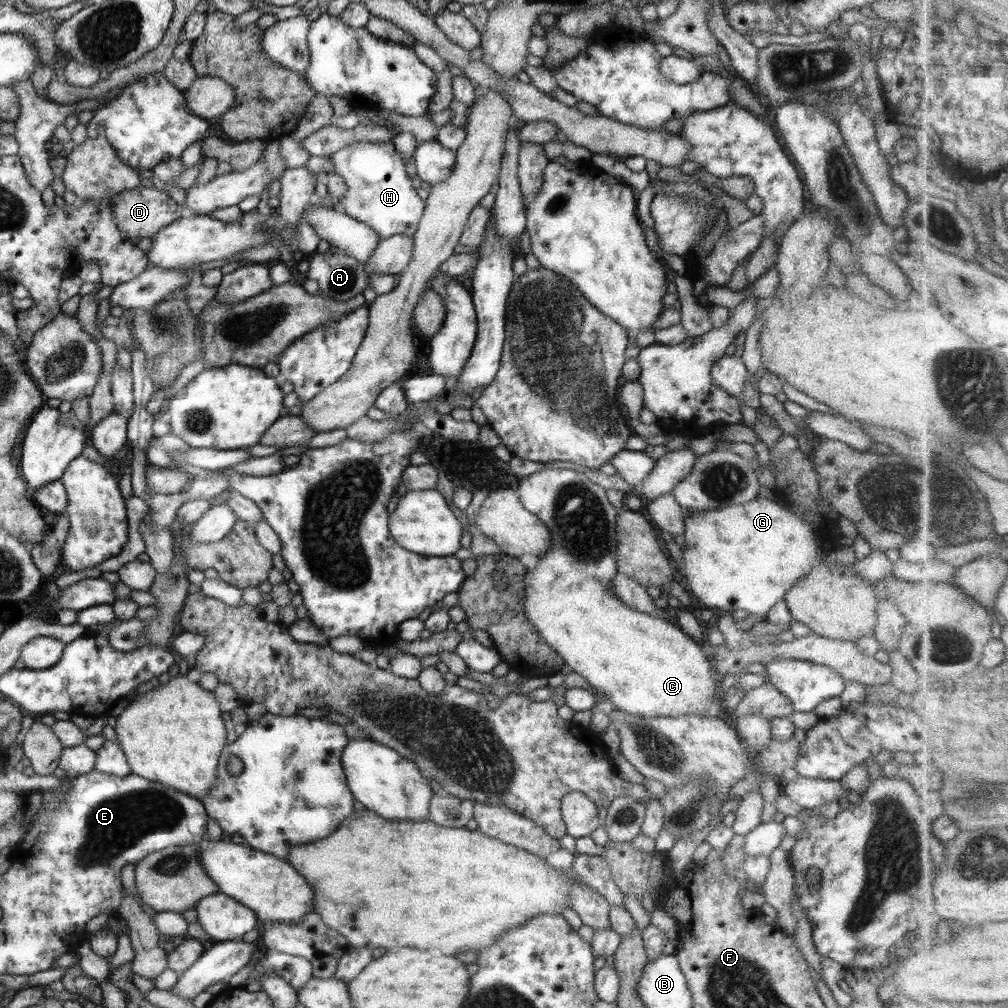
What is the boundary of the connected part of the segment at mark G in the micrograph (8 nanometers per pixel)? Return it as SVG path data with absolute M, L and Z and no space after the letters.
M759 496L750 502L714 510L684 510L683 519L685 531L682 534L683 559L680 564L684 568L676 569L679 572L684 570L690 593L696 596L700 604L720 613L738 609L766 620L769 610L784 601L786 591L808 575L817 562L819 544L814 526L791 511L788 504L780 502L779 498L772 500Z

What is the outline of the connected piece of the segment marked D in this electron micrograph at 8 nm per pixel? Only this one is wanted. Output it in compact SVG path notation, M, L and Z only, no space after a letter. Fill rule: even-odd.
M139 185L136 188L119 192L111 198L111 210L113 210L116 227L134 245L138 243L138 239L152 239L158 231L166 229L171 222L190 214L183 204L176 203L164 190L156 189L156 185L154 188Z

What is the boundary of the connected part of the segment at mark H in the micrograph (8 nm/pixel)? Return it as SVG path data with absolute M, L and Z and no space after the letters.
M356 142L336 150L328 157L333 163L331 172L320 173L315 186L316 201L329 199L327 180L330 176L343 178L347 191L341 196L344 213L374 229L380 240L404 234L413 237L425 211L423 200L406 173L405 160L390 142Z

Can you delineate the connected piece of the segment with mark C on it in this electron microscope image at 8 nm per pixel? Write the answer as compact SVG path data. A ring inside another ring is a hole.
M542 467L538 472L522 477L519 482L518 496L520 502L531 512L536 514L542 522L546 523L551 532L551 549L546 554L538 556L536 567L532 570L526 569L526 575L522 579L524 584L524 594L522 594L522 612L534 624L538 634L543 638L556 653L563 659L566 666L569 666L576 674L580 674L586 682L598 691L604 691L609 696L609 700L616 709L630 715L641 715L642 717L671 717L678 718L685 715L700 715L700 713L717 713L715 706L715 696L721 700L720 687L714 680L711 660L708 649L705 646L694 641L689 635L684 634L680 626L674 626L674 623L666 622L662 618L650 616L633 610L620 601L618 594L614 593L614 575L618 572L616 564L616 517L620 509L610 504L606 497L606 489L600 485L595 485L584 473L573 469L560 467Z

